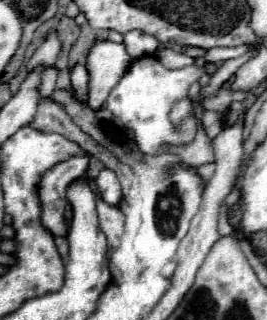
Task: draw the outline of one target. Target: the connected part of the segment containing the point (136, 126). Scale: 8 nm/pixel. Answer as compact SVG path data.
M139 57L131 63L129 71L123 75L123 79L117 83L117 87L107 97L105 107L123 121L125 127L133 129L135 143L141 149L141 153L159 155L163 145L183 145L195 139L197 127L175 127L169 119L171 107L187 97L189 87L199 81L199 77L205 73L205 67L189 65L183 69L167 69L159 63L157 57Z

